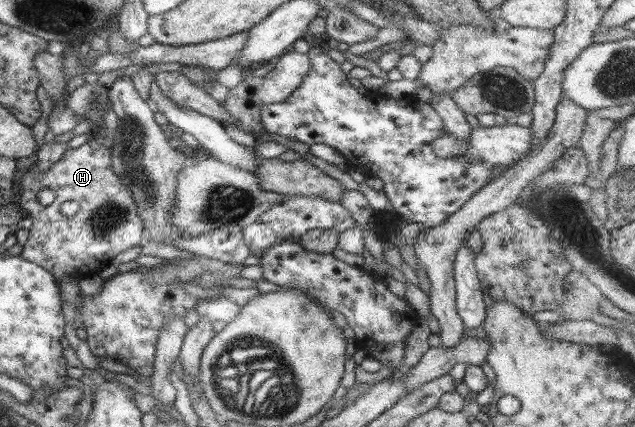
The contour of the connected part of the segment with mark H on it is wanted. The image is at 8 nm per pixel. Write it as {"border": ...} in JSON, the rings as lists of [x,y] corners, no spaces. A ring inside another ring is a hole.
{"border":[[[91,137],[85,145],[69,148],[45,173],[41,173],[35,164],[21,175],[17,207],[23,215],[31,217],[33,225],[20,256],[49,271],[59,287],[60,277],[80,280],[94,276],[116,255],[141,243],[143,222],[131,192],[113,172],[111,155],[110,148]],[[44,188],[55,193],[55,199],[48,207],[38,205],[37,195]],[[66,201],[77,201],[80,206],[80,210],[68,218],[61,214],[61,205]]]}

